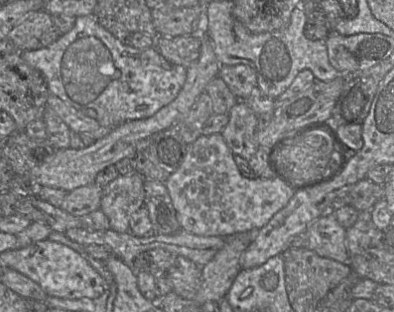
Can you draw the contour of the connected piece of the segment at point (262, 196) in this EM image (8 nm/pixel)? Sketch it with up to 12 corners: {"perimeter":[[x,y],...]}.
{"perimeter":[[221,133],[167,179],[183,230],[259,230],[296,191],[244,177]]}

